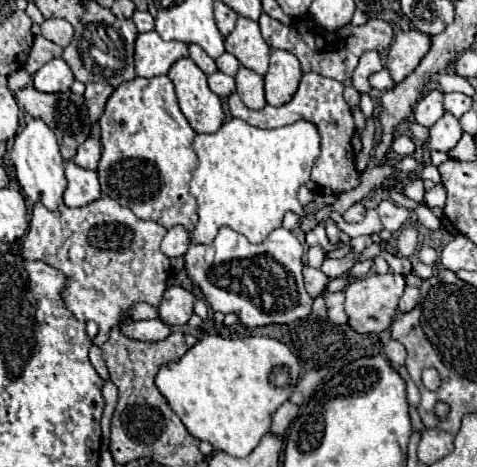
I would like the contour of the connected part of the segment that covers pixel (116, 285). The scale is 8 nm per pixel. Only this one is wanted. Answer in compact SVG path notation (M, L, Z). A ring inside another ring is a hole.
M102 196L82 208L68 208L66 204L60 204L54 212L38 202L32 210L30 228L24 242L24 256L26 260L48 262L50 266L62 270L68 276L64 300L80 322L98 322L100 330L92 342L94 346L102 346L108 340L110 330L130 314L136 302L146 302L154 308L160 306L170 276L170 260L160 252L160 240L164 234L164 226L160 226L154 220L140 220L130 208L120 206L116 200L108 196ZM71 247L76 248L76 263L68 258L68 250Z

